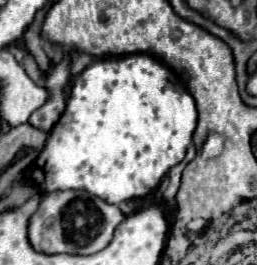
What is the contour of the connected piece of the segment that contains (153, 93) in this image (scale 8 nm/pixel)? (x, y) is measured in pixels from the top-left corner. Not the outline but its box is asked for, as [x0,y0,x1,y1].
[29,54,197,204]

